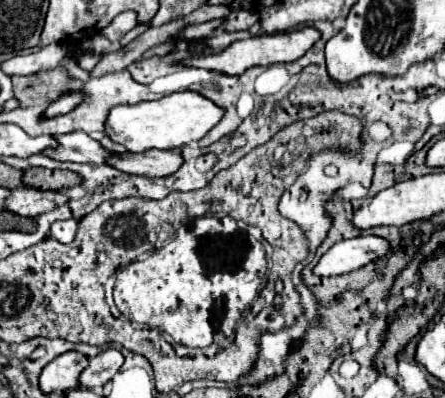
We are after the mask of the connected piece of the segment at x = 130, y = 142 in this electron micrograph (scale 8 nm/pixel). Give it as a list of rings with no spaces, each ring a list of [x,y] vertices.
[[[179,91],[155,101],[143,101],[131,107],[113,107],[105,125],[107,135],[127,147],[127,151],[141,153],[147,149],[179,149],[191,141],[199,141],[211,127],[215,127],[225,115],[223,107],[211,103],[211,99],[197,91]]]

